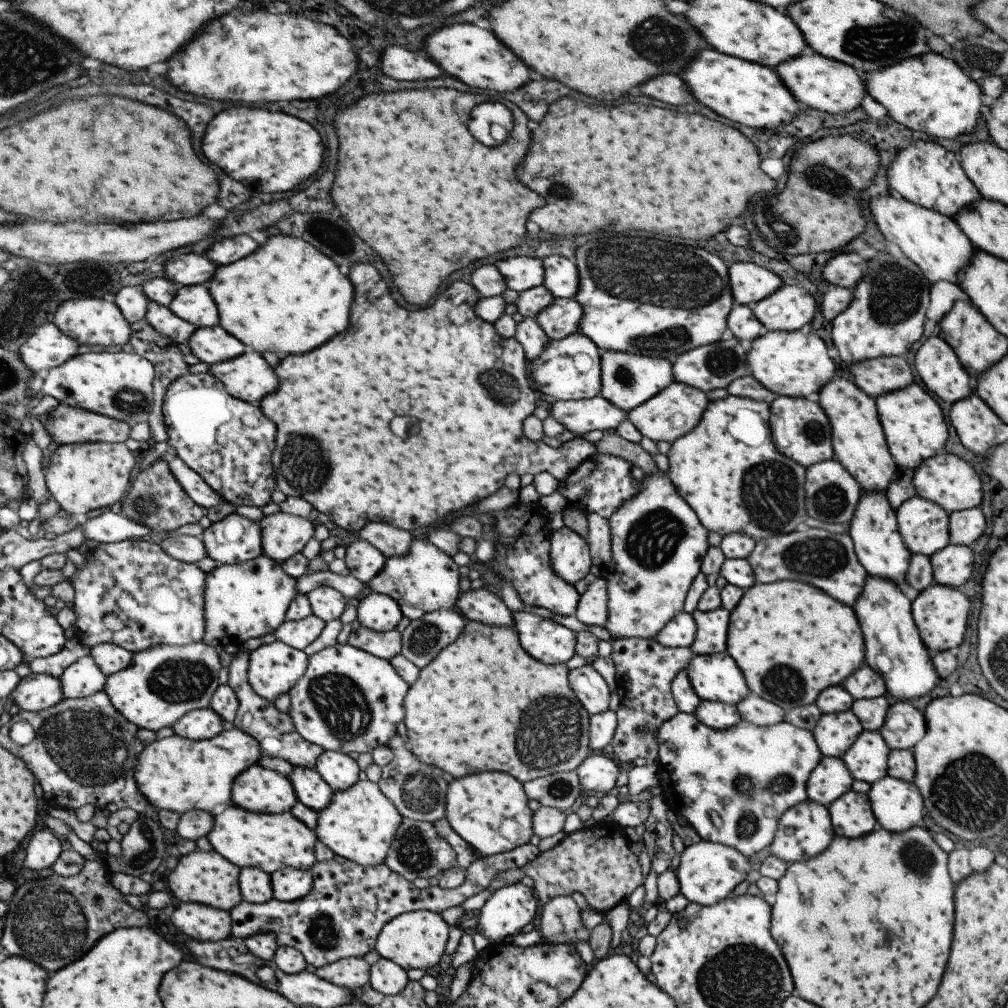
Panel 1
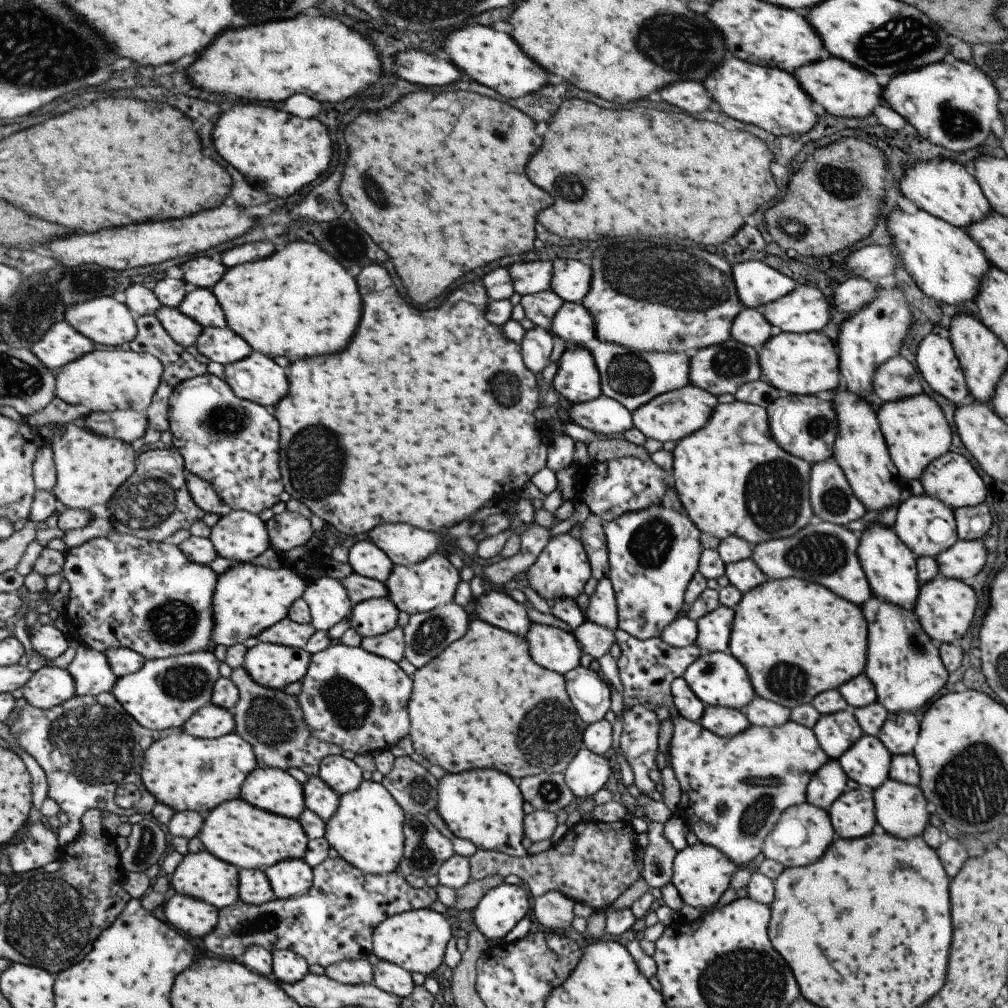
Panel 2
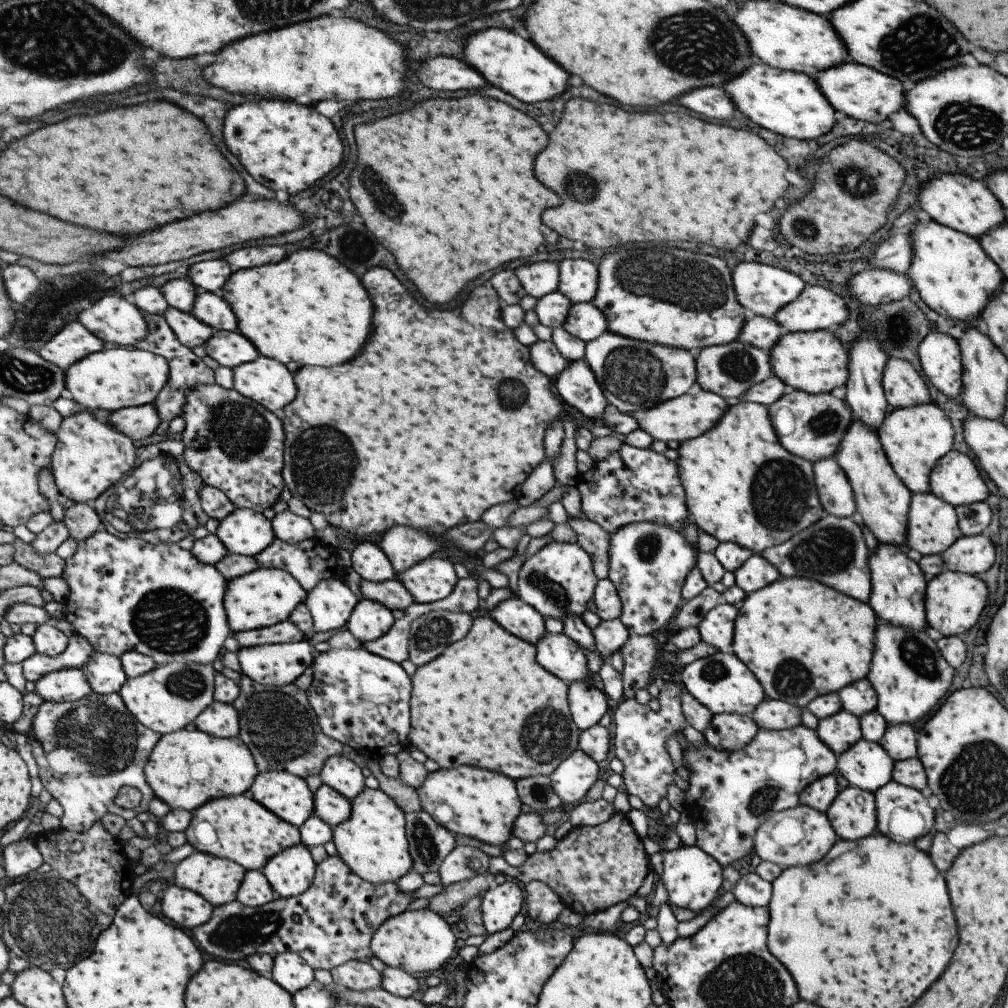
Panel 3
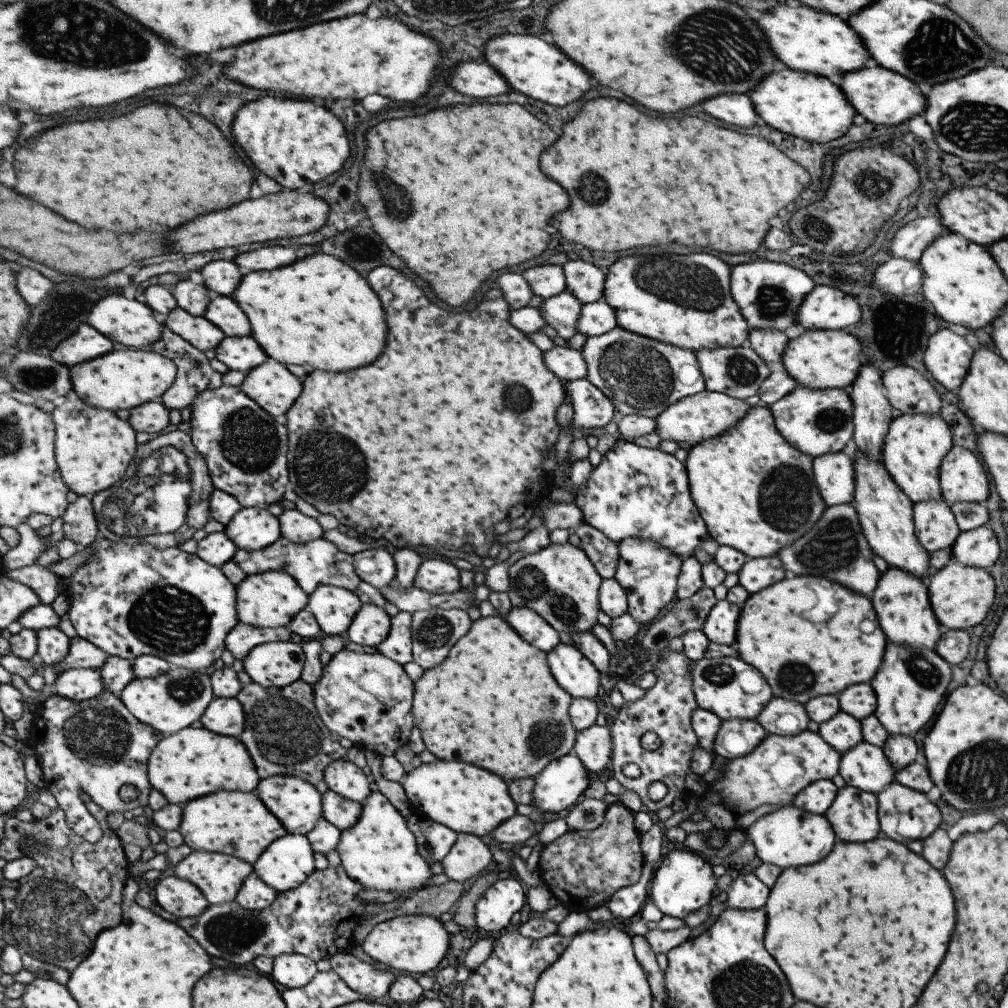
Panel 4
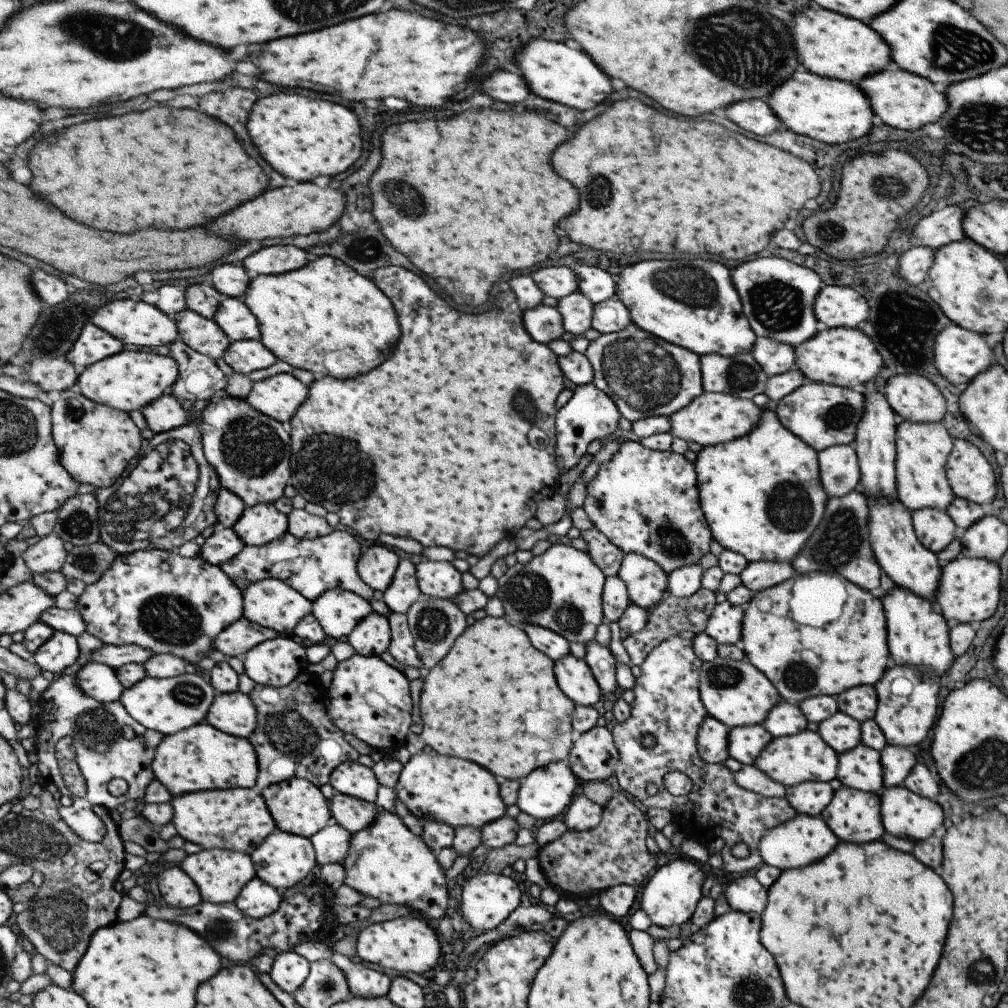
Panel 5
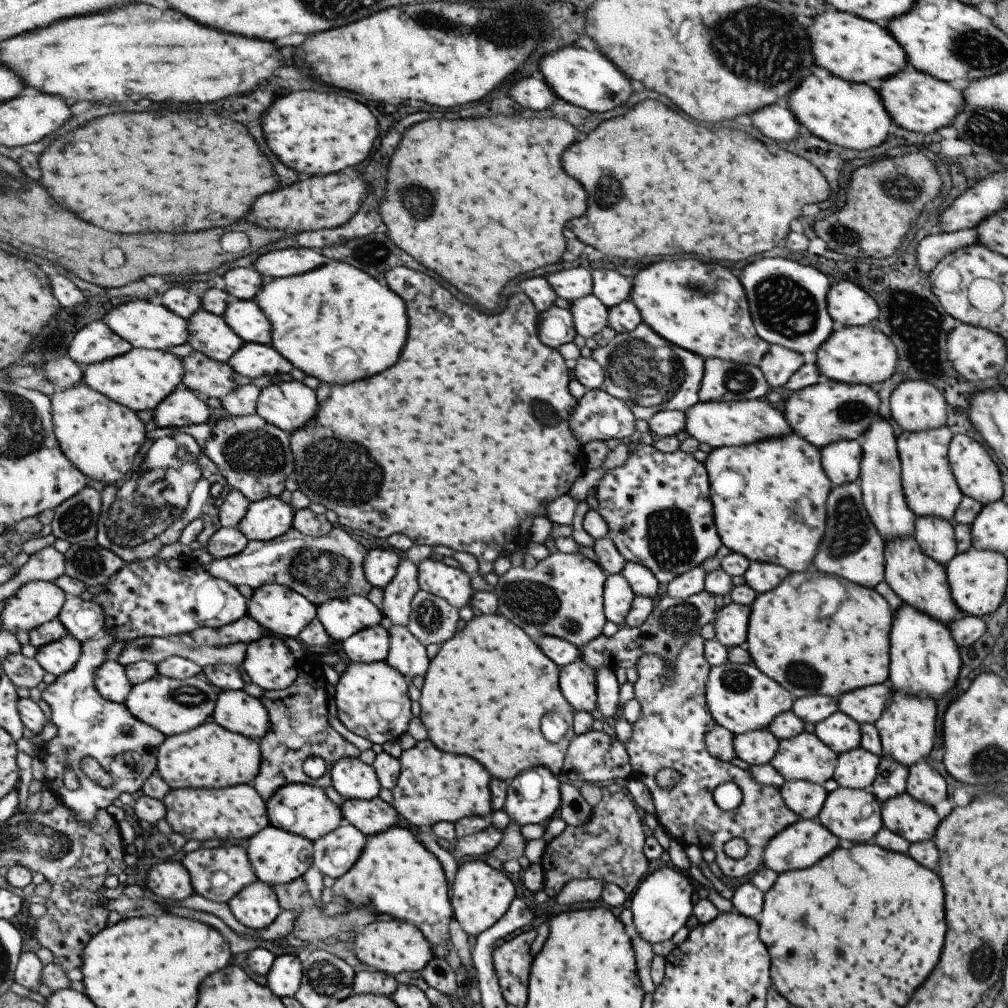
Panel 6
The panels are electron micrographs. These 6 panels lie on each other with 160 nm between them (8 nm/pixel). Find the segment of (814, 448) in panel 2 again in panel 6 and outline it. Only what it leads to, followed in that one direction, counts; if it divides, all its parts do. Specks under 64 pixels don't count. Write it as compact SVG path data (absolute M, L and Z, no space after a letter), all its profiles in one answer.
M825 379L792 391L785 399L782 415L793 433L820 449L837 441L860 440L862 432L879 418L877 404L876 392L868 386Z

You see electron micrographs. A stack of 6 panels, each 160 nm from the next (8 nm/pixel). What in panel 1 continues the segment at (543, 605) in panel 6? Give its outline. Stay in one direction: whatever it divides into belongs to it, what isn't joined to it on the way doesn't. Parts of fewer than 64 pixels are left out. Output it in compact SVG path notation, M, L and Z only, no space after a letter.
M565 525L551 532L548 555L552 571L573 586L590 569L586 540Z

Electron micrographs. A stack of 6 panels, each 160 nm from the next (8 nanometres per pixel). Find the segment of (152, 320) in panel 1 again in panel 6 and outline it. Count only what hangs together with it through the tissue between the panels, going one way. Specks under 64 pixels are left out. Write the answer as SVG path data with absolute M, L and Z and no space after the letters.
M199 309L188 322L191 330L189 344L213 360L228 363L245 344L222 316L205 309Z

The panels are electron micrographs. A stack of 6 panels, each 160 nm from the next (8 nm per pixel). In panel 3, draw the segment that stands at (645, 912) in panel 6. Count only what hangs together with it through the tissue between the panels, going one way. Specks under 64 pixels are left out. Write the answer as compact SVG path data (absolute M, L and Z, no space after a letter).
M681 845L679 848L663 852L661 880L667 891L667 904L692 910L694 913L708 907L722 891L722 869L715 859L695 845Z

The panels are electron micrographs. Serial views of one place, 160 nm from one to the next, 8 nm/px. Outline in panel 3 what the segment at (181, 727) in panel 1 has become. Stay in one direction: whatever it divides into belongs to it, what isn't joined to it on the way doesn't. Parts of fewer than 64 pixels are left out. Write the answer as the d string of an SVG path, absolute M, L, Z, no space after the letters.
M214 701L195 719L192 727L214 737L224 739L239 737L242 728L240 712L235 708L234 703Z

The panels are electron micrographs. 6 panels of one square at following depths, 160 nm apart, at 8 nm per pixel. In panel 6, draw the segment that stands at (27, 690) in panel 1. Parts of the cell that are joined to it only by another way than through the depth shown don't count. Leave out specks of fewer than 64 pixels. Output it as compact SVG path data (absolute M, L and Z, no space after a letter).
M107 659L95 673L97 690L111 702L123 704L134 684L127 676L127 669L118 660Z

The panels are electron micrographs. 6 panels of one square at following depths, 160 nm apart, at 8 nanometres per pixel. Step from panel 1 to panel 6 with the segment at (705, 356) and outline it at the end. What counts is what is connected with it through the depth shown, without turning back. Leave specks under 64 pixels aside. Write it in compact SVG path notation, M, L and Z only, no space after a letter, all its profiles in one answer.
M718 358L704 359L699 401L763 399L770 391L759 367Z

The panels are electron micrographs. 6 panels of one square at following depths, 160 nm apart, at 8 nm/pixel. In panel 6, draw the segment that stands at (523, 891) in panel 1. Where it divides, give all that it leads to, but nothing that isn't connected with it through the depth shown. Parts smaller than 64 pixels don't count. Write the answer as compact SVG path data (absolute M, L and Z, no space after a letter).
M479 860L465 862L457 867L448 894L452 916L455 917L463 932L474 936L493 926L505 914L507 907L515 898L513 884L506 877L506 873L498 872Z

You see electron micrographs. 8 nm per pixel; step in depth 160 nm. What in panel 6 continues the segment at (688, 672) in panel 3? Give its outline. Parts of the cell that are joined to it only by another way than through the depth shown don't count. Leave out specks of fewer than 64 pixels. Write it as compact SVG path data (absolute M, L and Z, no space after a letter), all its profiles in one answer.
M727 660L722 665L710 667L705 682L704 699L711 718L734 735L765 729L775 716L788 711L794 701L780 684L767 678L753 664Z

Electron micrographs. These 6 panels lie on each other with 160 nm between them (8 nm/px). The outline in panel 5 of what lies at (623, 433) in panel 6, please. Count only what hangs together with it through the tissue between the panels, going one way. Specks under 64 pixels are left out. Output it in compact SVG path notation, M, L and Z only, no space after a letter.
M593 383L576 386L571 398L555 415L554 420L554 462L558 465L558 473L565 474L571 470L587 448L591 440L601 440L609 436L617 428L620 414L611 397L593 386Z

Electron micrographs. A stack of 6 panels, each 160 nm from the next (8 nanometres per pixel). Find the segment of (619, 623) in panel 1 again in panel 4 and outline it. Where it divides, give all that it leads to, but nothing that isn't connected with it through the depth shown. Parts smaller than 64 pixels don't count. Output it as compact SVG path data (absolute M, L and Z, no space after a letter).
M626 537L616 545L618 559L613 578L626 592L626 612L639 626L649 624L676 596L676 578L682 560L654 540Z

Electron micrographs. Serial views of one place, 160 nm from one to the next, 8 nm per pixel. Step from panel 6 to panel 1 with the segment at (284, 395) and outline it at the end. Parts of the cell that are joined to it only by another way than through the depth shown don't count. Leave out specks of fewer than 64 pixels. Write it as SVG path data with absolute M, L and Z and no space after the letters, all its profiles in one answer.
M249 350L237 359L213 363L210 372L235 398L258 406L267 395L281 387L276 370L255 350Z

